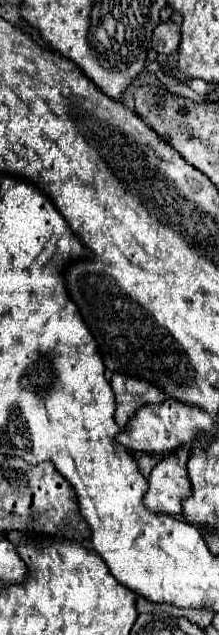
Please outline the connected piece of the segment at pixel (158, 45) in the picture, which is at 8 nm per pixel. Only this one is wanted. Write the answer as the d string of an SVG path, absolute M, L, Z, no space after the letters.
M167 20L167 22L161 22L161 24L157 26L157 30L153 32L151 46L153 46L153 50L157 50L159 54L169 56L169 54L177 52L179 42L181 42L181 28L179 28L179 24Z

